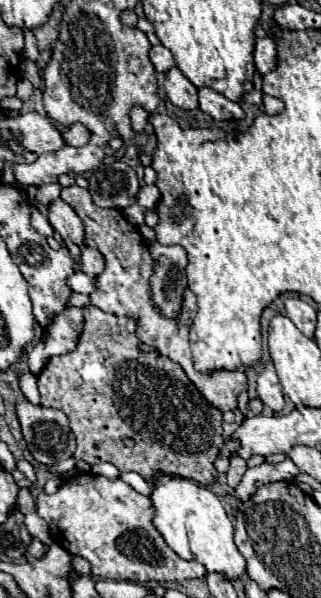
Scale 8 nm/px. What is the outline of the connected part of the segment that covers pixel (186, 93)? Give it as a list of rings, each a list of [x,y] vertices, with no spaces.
[[[170,68],[166,72],[166,82],[164,82],[164,90],[168,94],[168,100],[182,108],[182,110],[194,110],[198,108],[198,96],[196,96],[196,86],[180,72],[180,68]]]

